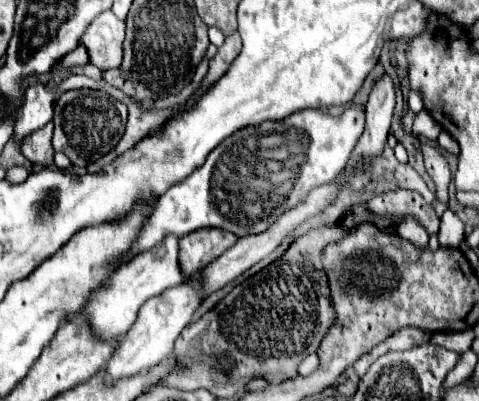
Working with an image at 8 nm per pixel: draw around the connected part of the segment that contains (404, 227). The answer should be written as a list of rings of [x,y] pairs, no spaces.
[[[412,218],[404,220],[398,228],[398,236],[408,240],[410,244],[414,244],[416,248],[428,248],[428,232]]]

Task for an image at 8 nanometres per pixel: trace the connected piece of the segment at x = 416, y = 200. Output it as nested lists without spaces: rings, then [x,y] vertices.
[[[394,190],[388,194],[380,194],[368,200],[368,212],[372,216],[386,216],[392,220],[414,216],[426,230],[432,232],[436,232],[440,226],[440,218],[434,212],[434,206],[412,190]]]

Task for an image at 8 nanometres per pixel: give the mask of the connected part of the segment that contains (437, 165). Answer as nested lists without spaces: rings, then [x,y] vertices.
[[[422,145],[424,166],[435,182],[436,199],[448,201],[448,186],[452,175],[446,158],[435,148]]]

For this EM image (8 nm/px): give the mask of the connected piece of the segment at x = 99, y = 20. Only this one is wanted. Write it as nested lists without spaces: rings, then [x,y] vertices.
[[[110,10],[96,16],[80,42],[88,48],[90,64],[98,66],[100,70],[118,68],[122,62],[122,42],[124,42],[126,24],[118,20]]]

